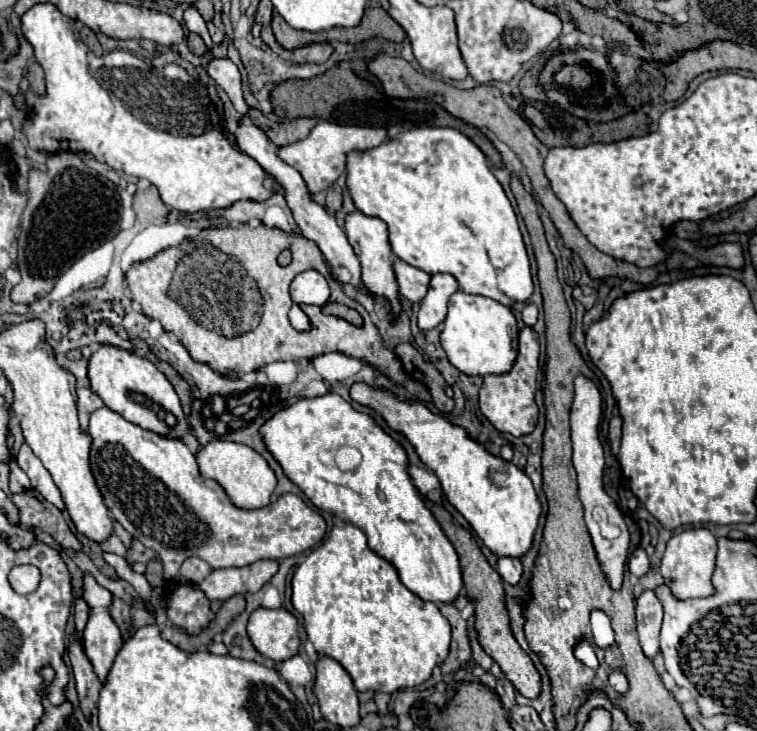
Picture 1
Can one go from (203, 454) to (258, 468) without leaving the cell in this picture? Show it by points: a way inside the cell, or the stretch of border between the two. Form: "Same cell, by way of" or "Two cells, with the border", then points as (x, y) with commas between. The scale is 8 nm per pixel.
Same cell, by way of (245, 464)

